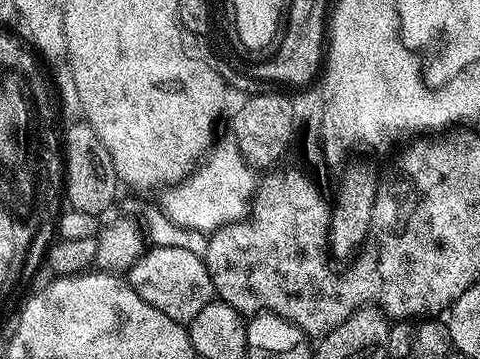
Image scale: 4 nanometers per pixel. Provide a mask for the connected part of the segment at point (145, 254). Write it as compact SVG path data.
M151 246L143 250L141 257L129 269L128 282L140 297L144 297L144 301L148 301L148 305L183 325L191 323L196 313L215 298L206 260L188 253L188 249Z

